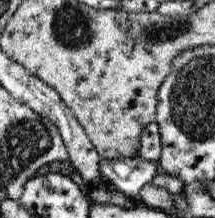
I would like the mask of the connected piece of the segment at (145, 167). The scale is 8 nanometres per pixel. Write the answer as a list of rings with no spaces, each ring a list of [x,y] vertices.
[[[137,158],[101,159],[100,173],[113,188],[128,197],[141,193],[145,184],[157,175],[159,162]]]

